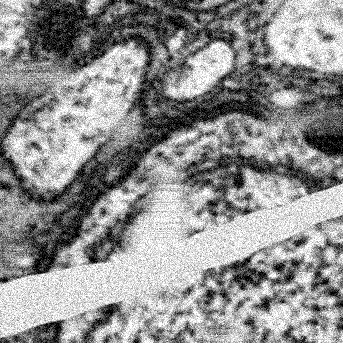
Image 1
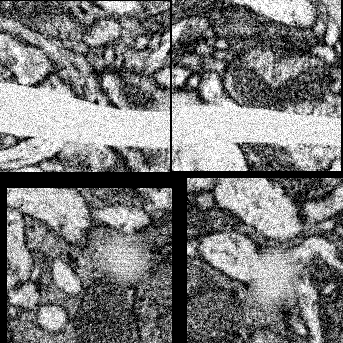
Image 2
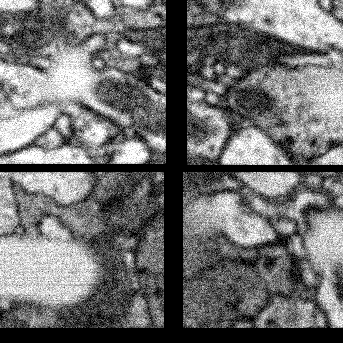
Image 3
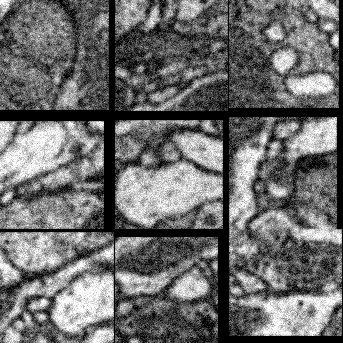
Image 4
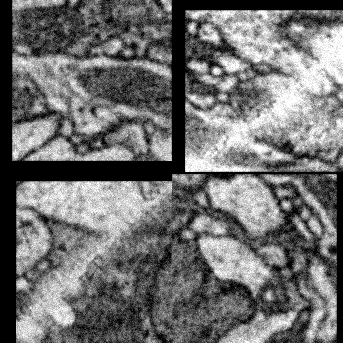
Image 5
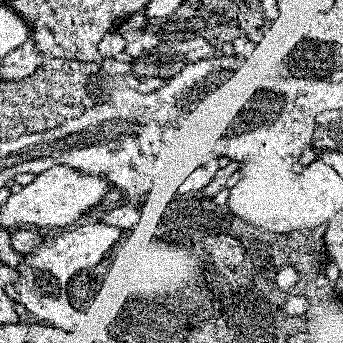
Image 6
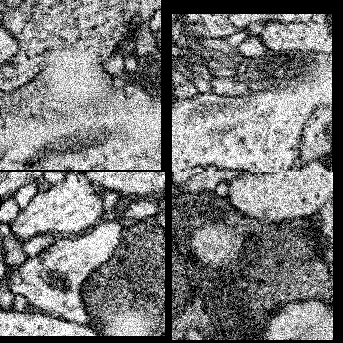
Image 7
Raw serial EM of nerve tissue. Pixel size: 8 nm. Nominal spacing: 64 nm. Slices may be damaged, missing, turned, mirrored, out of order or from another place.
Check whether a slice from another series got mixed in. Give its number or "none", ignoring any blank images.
1

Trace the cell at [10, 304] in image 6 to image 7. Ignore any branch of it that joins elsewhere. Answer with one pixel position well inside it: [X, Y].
[3, 295]

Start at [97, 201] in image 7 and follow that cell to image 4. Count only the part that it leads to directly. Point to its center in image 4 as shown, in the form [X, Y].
[102, 294]

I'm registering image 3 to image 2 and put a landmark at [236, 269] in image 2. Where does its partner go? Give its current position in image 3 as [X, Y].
[235, 229]

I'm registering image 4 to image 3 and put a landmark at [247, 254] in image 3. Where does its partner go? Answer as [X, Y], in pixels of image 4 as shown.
[328, 157]

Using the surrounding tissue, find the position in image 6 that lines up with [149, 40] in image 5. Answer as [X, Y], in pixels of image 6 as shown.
[205, 35]

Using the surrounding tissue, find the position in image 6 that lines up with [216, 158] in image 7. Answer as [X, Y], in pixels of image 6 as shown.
[228, 156]

